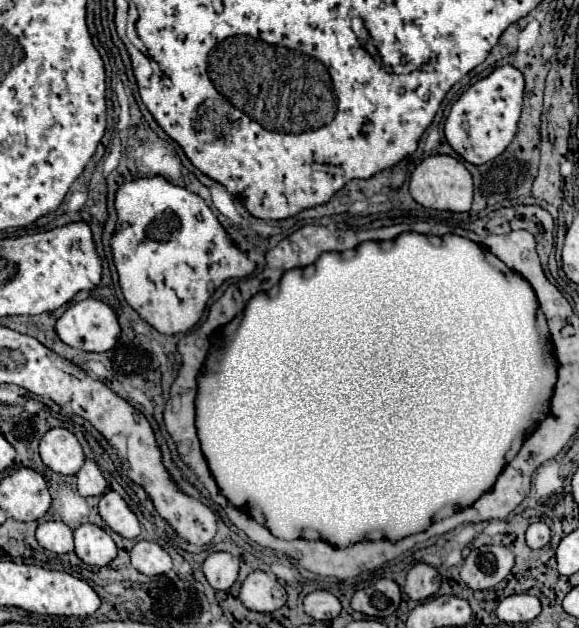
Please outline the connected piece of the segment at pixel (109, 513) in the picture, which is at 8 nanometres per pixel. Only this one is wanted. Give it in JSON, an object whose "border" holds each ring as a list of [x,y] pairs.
{"border":[[[107,492],[101,496],[99,514],[105,520],[105,524],[119,536],[123,538],[139,536],[139,520],[117,492]]]}

